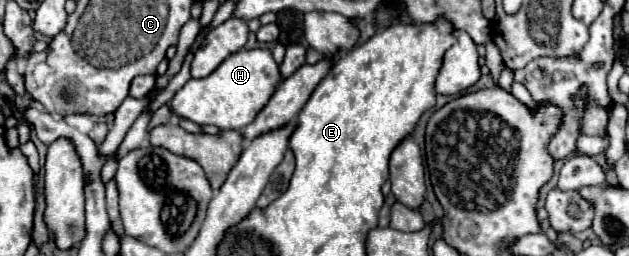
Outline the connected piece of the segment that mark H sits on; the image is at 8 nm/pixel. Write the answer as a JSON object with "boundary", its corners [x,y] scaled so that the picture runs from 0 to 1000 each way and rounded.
{"boundary":[[[378,195],[366,211],[337,289],[328,305],[302,305],[270,391],[270,438],[312,477],[312,484],[340,484],[350,508],[385,508],[404,453],[423,414],[445,320],[442,250],[436,242],[429,195]]]}

